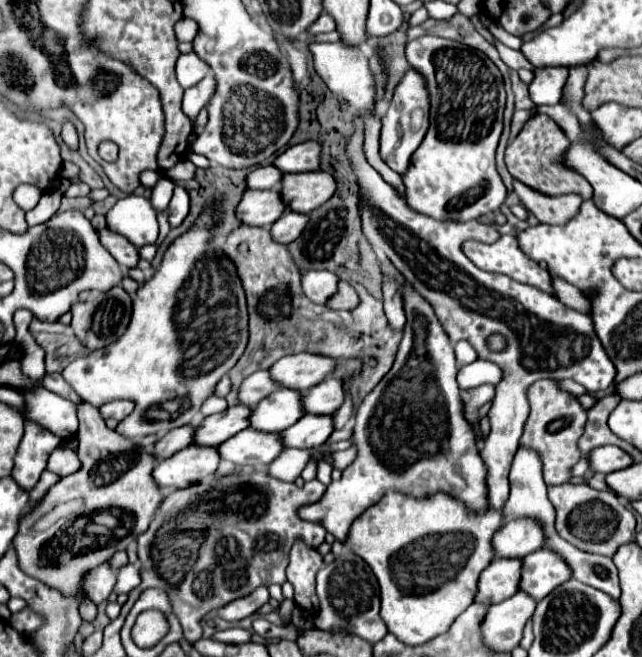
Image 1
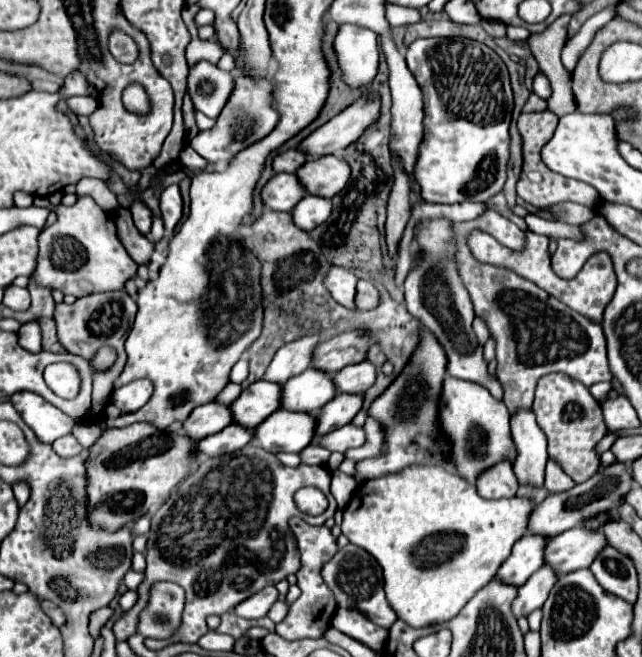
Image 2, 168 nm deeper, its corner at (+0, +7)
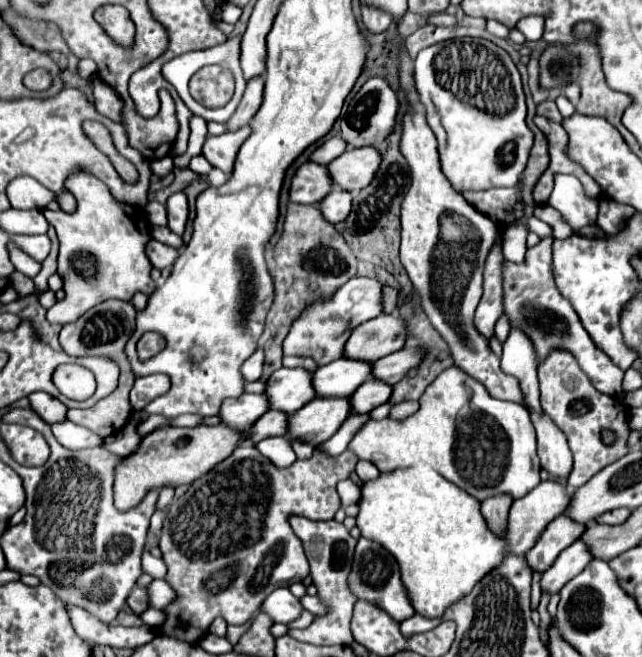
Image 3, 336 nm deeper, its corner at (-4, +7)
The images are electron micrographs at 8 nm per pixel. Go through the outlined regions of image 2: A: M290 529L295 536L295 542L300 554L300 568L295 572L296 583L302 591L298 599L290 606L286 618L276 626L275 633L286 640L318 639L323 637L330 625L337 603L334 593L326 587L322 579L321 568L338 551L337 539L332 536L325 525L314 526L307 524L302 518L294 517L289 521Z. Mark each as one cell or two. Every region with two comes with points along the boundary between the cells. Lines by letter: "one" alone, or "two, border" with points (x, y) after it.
A: one

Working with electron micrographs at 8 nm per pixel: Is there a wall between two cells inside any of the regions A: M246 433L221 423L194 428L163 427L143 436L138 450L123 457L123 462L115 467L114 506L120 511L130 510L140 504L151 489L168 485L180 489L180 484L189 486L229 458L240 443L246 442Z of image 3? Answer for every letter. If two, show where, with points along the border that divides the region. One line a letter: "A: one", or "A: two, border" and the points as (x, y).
A: one

